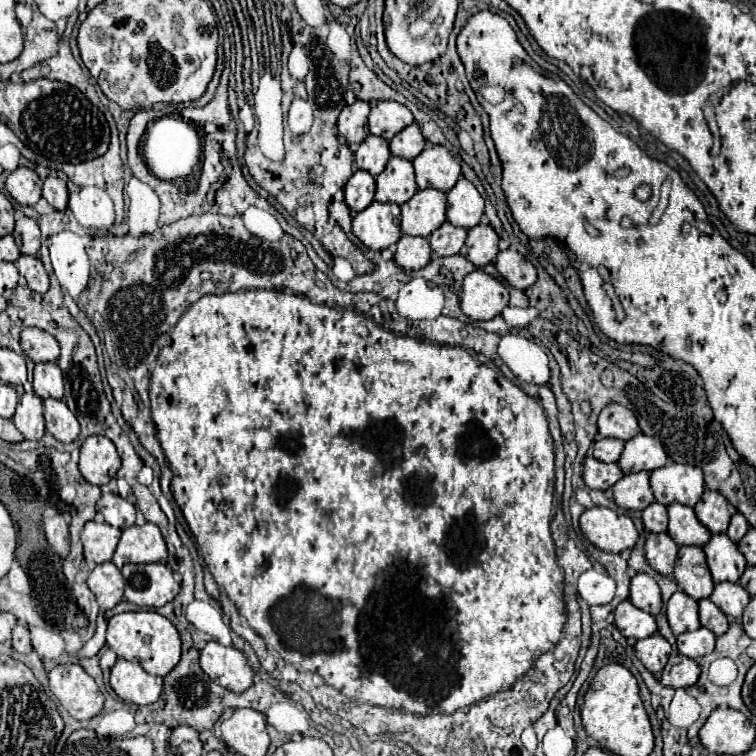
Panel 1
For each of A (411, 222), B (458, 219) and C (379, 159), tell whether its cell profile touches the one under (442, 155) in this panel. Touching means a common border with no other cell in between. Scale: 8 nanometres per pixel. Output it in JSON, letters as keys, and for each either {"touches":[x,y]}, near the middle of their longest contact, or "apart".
{"A":{"touches":[435,189]},"B":{"touches":[454,183]},"C":"apart"}

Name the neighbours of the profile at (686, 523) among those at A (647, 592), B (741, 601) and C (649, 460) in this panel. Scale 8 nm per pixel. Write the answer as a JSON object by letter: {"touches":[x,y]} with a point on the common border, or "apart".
{"A":"apart","B":"apart","C":"apart"}

